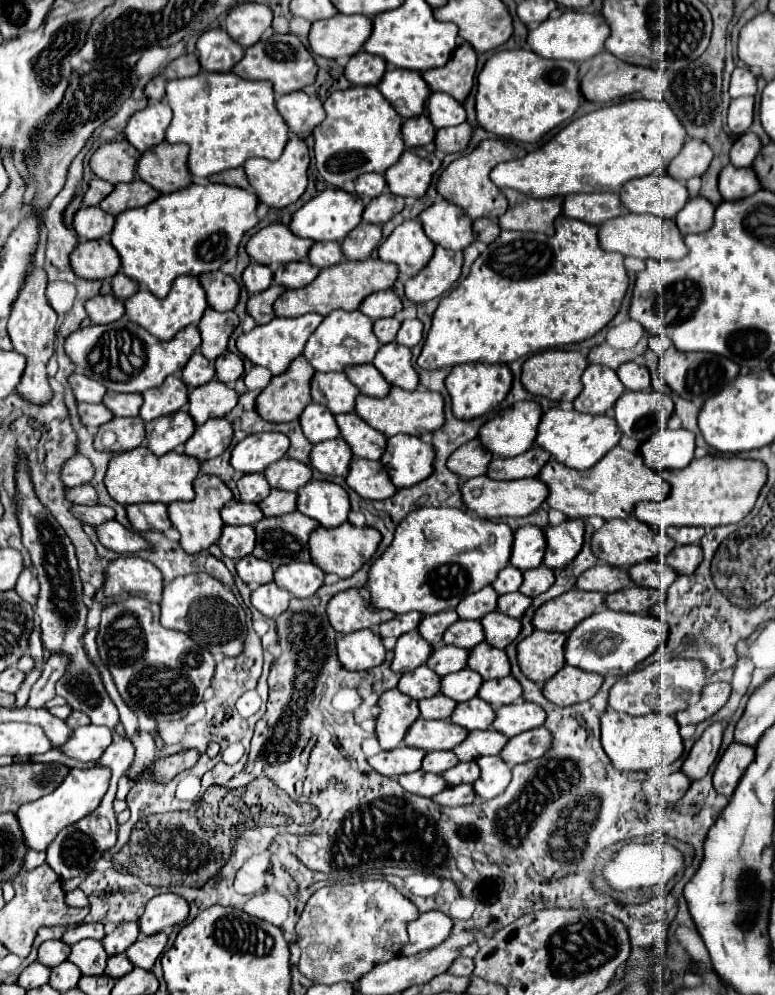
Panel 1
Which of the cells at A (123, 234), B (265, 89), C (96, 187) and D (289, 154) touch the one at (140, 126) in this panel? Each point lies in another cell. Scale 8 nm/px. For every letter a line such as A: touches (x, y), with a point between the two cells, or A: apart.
A: apart
B: touches (171, 117)
C: apart
D: apart

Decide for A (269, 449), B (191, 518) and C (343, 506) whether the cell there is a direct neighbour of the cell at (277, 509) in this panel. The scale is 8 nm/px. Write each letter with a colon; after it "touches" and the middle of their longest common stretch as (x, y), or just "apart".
A: apart
B: apart
C: touches (296, 500)

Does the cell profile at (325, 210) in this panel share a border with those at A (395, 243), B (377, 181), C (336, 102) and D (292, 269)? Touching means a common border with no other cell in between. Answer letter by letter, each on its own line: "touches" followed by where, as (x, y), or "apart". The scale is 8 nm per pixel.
A: apart
B: touches (359, 197)
C: touches (334, 187)
D: apart

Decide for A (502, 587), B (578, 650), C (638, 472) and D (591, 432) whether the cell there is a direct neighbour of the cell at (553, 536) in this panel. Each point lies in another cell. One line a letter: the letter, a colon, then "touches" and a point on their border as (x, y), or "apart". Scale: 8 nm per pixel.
A: apart
B: apart
C: touches (576, 518)
D: apart

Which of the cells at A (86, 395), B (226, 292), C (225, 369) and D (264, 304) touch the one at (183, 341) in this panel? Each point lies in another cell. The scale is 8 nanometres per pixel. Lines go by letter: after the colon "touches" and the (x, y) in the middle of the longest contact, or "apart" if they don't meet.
A: touches (92, 379)
B: apart
C: apart
D: apart

